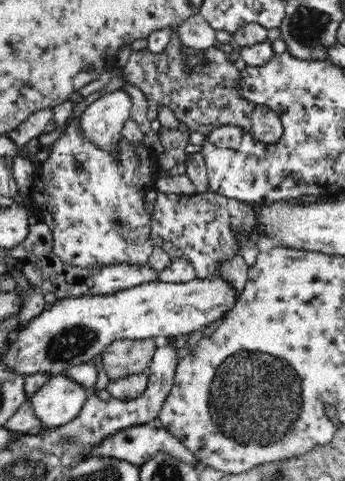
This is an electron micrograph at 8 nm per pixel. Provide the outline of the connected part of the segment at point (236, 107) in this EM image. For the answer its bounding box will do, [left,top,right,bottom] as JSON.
[123,27,283,144]

